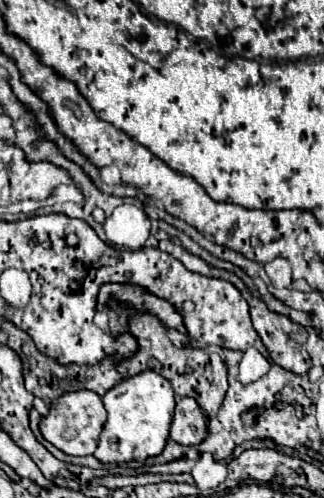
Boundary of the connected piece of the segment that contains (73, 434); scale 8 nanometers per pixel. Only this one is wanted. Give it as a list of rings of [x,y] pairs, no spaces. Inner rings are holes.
[[[78,390],[78,392],[66,392],[66,396],[60,396],[58,400],[54,400],[54,404],[50,404],[48,414],[40,420],[40,432],[50,444],[54,444],[64,454],[88,456],[96,450],[104,422],[106,422],[106,410],[102,398],[96,392]]]

